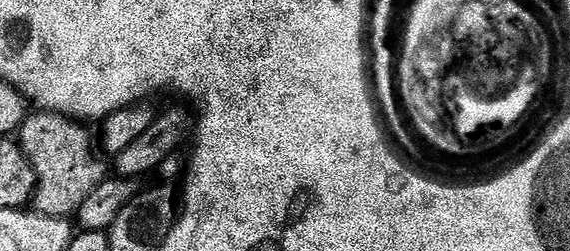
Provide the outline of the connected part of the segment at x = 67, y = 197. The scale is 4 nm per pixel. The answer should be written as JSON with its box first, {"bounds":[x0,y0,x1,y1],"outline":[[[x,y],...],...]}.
{"bounds":[17,112,105,219],"outline":[[[31,112],[17,131],[17,141],[33,164],[36,176],[34,213],[50,218],[70,219],[105,177],[102,157],[95,158],[97,146],[84,123],[64,114]]]}

